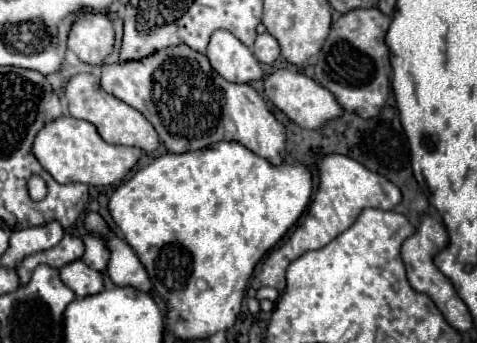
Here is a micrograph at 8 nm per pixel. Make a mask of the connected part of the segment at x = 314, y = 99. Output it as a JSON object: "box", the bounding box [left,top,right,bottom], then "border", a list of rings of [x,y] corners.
{"box":[265,70,343,130],"border":[[[277,70],[271,76],[265,76],[265,94],[295,124],[299,124],[301,128],[307,128],[307,130],[319,130],[325,122],[339,118],[343,114],[341,104],[333,98],[333,94],[329,90],[325,90],[321,84],[317,84],[315,80],[311,80],[299,72]]]}

